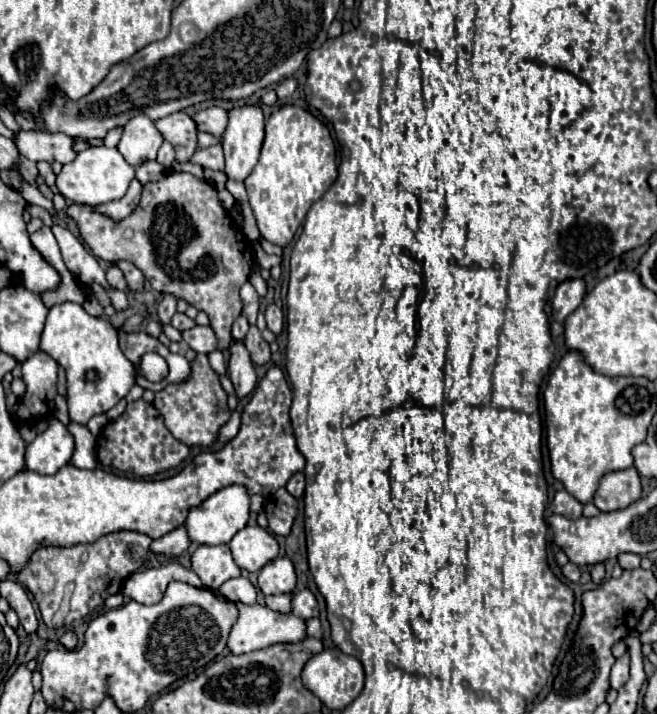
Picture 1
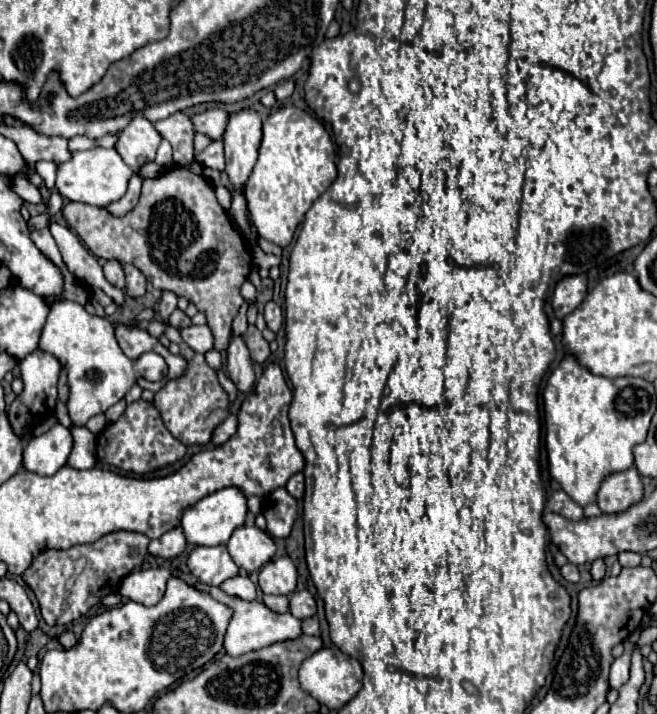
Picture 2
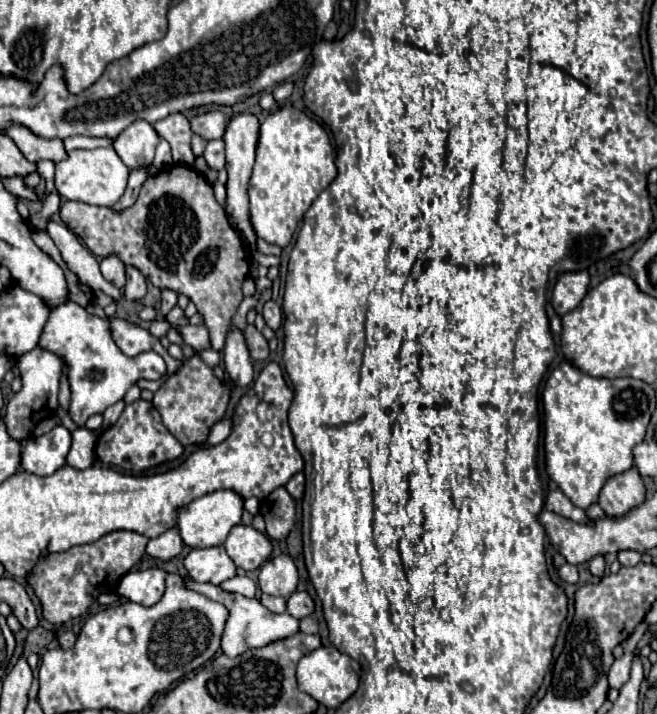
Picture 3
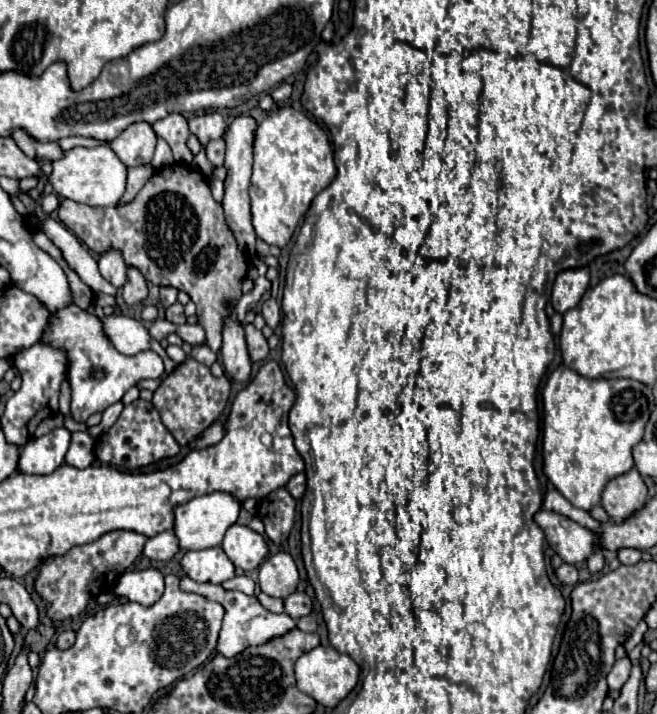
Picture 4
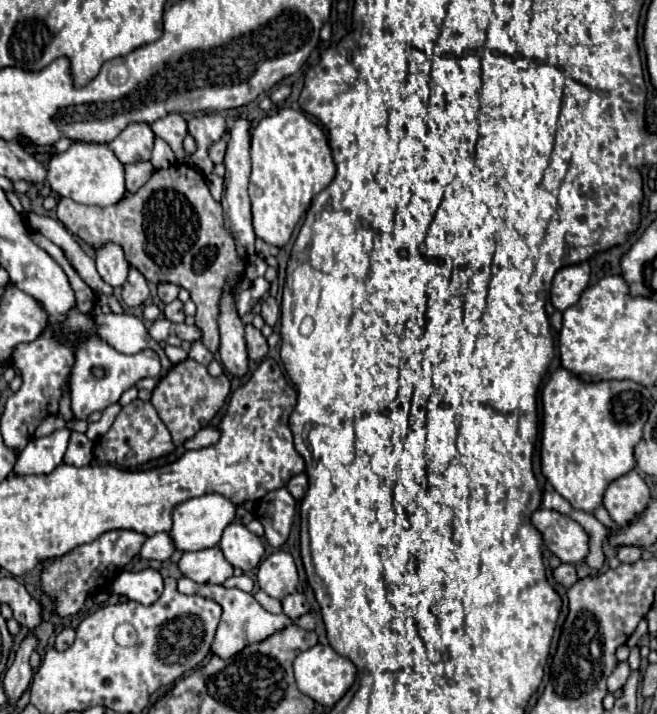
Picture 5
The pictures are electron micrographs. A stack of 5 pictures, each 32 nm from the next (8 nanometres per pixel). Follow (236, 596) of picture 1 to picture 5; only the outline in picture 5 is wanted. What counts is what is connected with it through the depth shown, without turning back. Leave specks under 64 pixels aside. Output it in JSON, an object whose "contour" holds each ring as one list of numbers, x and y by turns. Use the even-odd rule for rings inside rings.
{"contour":[[240,574,240,576,228,578,228,580,224,582,224,586,226,586,226,588,240,588,240,590,244,590,244,592,252,592,254,582,252,582,252,578,248,578,246,574]]}

